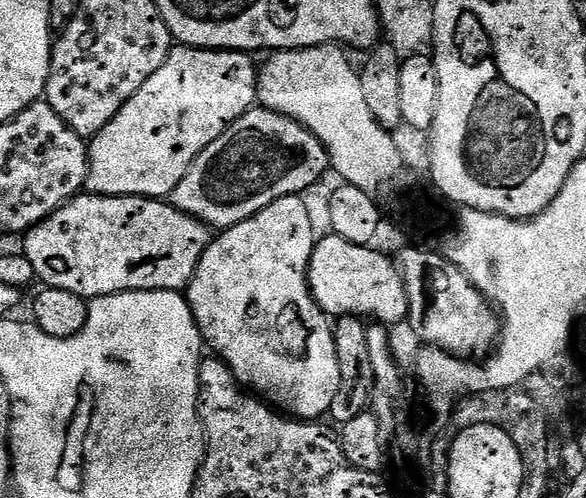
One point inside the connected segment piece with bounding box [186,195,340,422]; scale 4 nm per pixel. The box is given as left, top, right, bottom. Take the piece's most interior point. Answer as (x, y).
(257, 314)

